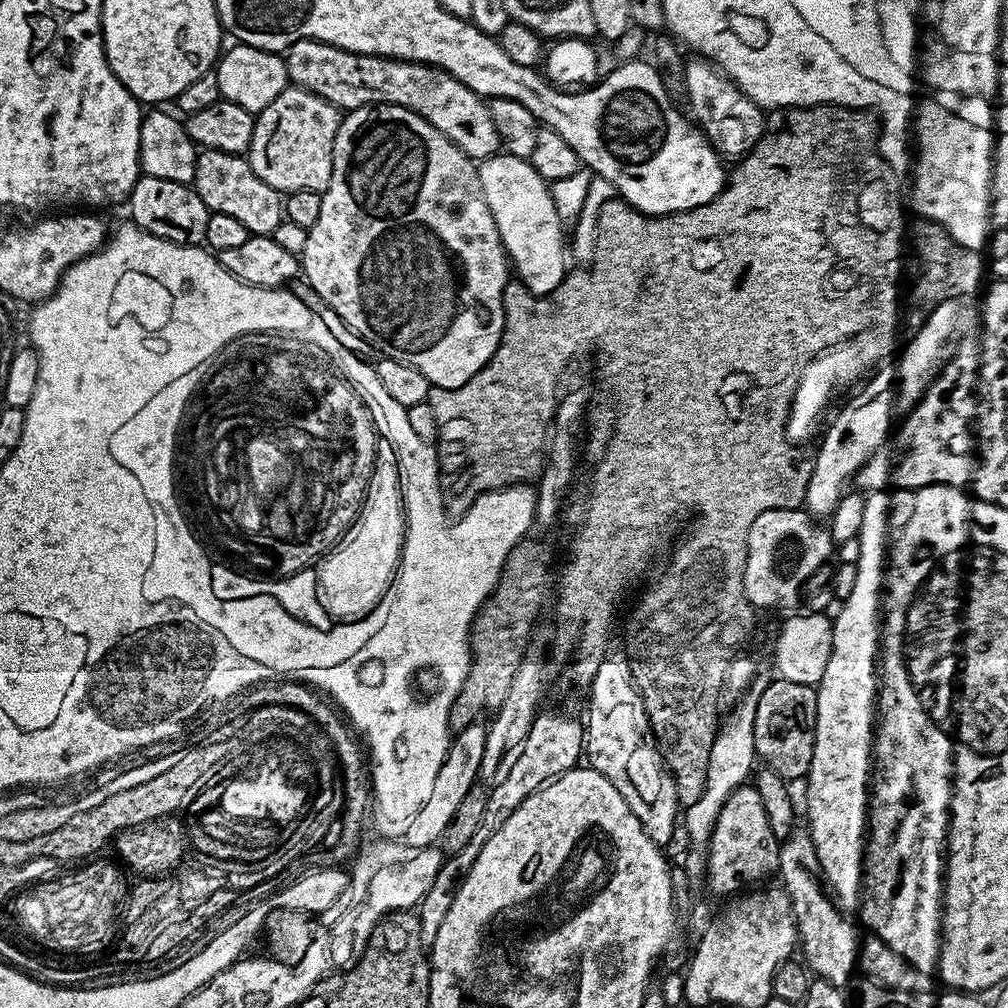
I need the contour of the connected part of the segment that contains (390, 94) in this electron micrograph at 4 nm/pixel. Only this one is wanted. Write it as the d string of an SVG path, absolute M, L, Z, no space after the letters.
M299 40L286 50L288 79L297 88L305 88L321 96L326 102L341 110L367 108L373 104L397 104L419 114L430 126L434 126L447 140L454 142L471 160L487 160L489 156L501 151L498 130L494 130L494 121L490 118L487 103L474 90L470 90L458 78L454 78L441 68L432 68L428 64L416 64L412 60L392 60L389 56L371 56L347 52L332 44L323 44L320 40Z

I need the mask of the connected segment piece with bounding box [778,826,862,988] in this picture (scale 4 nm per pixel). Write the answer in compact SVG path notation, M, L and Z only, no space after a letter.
M797 827L780 845L778 877L780 876L781 881L779 880L779 883L792 903L798 948L801 953L804 951L803 963L819 979L844 988L847 980L852 976L852 971L857 971L862 940L860 936L856 937L857 925L855 923L852 925L847 920L849 917L841 911L837 901L826 891L821 877L817 875L819 872L818 850L814 850L812 837L807 827Z

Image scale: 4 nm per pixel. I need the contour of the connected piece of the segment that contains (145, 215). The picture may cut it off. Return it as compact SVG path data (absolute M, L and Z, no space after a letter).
M141 175L136 181L132 195L126 201L132 207L131 223L144 232L169 240L175 244L200 246L206 238L206 222L210 215L206 202L196 192L195 187L178 182L166 182L166 178Z

